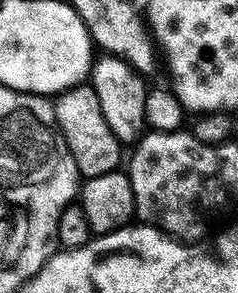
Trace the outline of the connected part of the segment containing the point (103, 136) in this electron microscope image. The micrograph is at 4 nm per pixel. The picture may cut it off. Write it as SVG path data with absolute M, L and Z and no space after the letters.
M89 85L70 87L53 100L54 112L60 133L72 153L78 166L78 174L83 180L100 177L100 173L112 173L119 170L124 159L124 147L119 143L116 133L108 129L104 113L100 110L100 101L96 89Z

